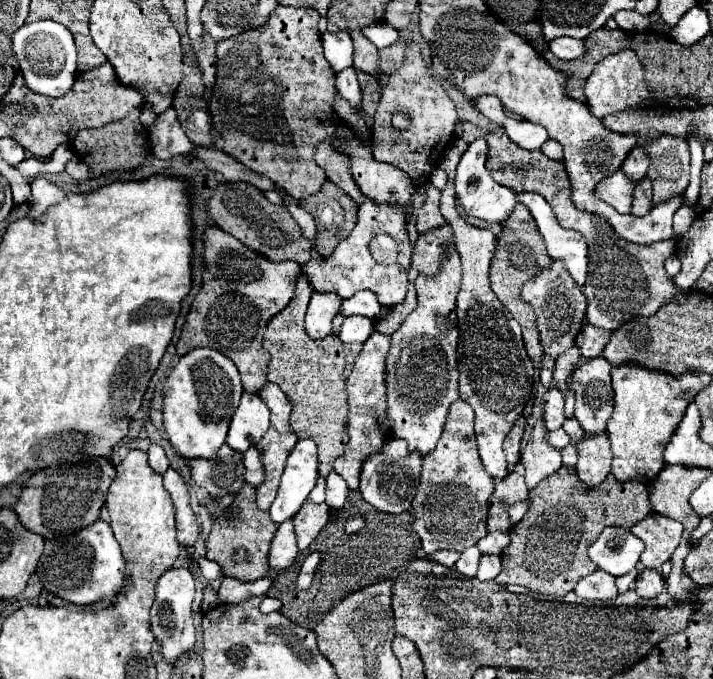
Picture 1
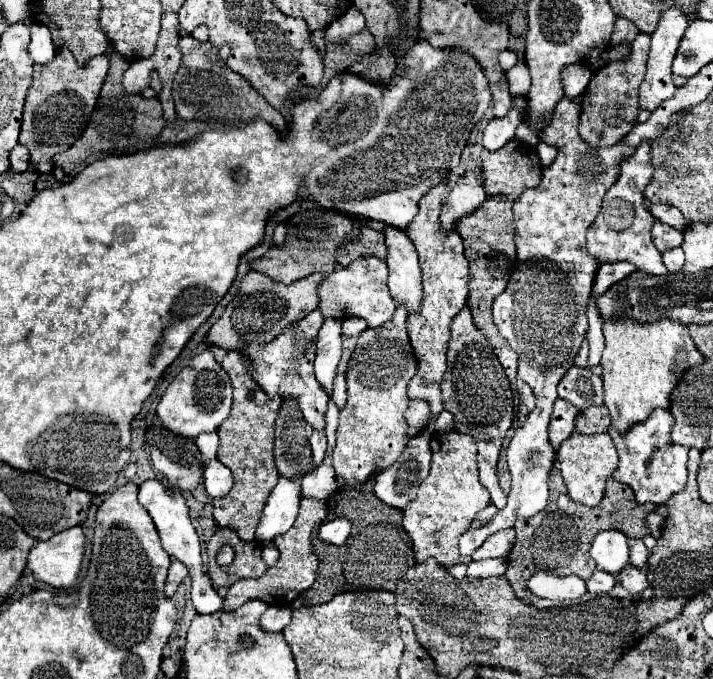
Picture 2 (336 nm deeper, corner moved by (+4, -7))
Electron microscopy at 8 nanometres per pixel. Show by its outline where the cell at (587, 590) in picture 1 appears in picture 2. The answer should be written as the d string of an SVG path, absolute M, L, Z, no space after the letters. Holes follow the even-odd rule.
M545 570L527 580L527 590L537 598L553 600L577 600L587 592L585 582L579 576L555 576Z

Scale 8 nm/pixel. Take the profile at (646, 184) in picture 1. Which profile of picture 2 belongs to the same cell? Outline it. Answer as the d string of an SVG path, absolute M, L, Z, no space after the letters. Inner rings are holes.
M655 222L651 236L653 236L653 244L659 252L667 252L671 248L677 248L683 242L683 234L679 230L675 230L667 224L661 224L661 222Z

